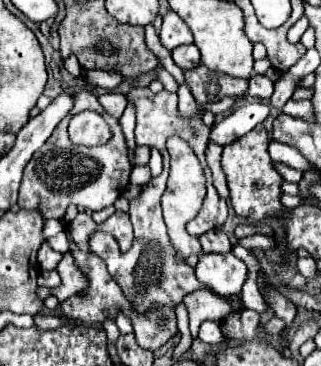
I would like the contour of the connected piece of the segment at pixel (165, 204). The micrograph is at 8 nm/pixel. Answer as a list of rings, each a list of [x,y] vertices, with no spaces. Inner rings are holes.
[[[169,138],[167,150],[169,156],[171,156],[171,170],[169,170],[166,190],[161,198],[161,207],[173,246],[177,246],[181,258],[187,258],[191,254],[199,254],[201,252],[199,238],[191,236],[185,230],[185,224],[201,208],[201,200],[205,198],[205,176],[203,176],[203,168],[199,164],[195,152],[191,150],[191,146],[185,140],[181,140],[181,138]]]

